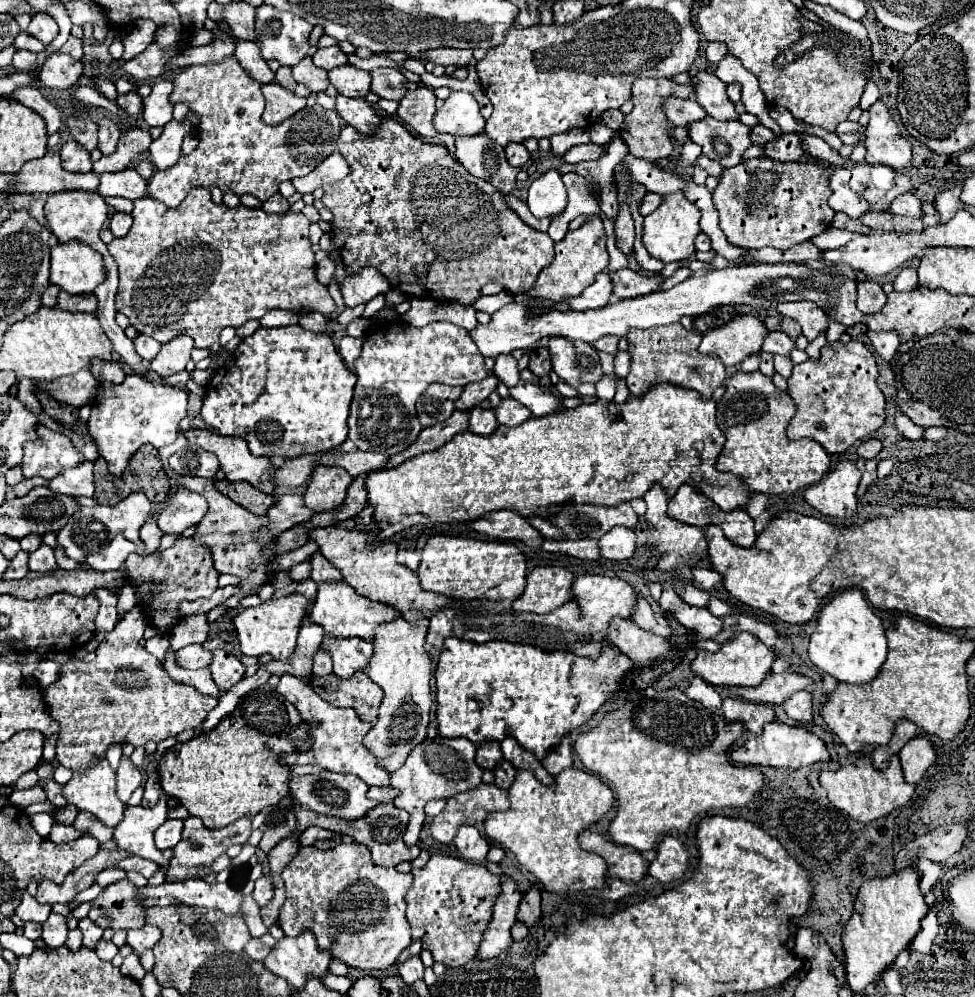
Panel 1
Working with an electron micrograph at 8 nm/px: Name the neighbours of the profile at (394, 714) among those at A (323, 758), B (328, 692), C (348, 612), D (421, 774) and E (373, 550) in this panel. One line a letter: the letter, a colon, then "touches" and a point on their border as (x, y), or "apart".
A: touches (371, 752)
B: touches (382, 694)
C: touches (382, 623)
D: touches (407, 756)
E: touches (409, 621)

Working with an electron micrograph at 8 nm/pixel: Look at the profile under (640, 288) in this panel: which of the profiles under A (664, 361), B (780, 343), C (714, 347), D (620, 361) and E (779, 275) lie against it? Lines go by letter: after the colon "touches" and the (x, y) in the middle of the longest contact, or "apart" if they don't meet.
A: apart
B: apart
C: apart
D: apart
E: touches (637, 295)

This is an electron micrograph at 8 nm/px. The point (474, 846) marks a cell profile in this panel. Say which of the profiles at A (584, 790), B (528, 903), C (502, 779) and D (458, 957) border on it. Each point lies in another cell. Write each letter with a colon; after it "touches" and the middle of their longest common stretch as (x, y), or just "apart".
A: touches (485, 836)
B: apart
C: apart
D: touches (471, 861)

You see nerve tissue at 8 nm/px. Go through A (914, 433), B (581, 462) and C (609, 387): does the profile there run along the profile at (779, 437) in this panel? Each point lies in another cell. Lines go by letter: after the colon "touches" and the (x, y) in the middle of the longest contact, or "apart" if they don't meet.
A: apart
B: touches (721, 451)
C: apart

